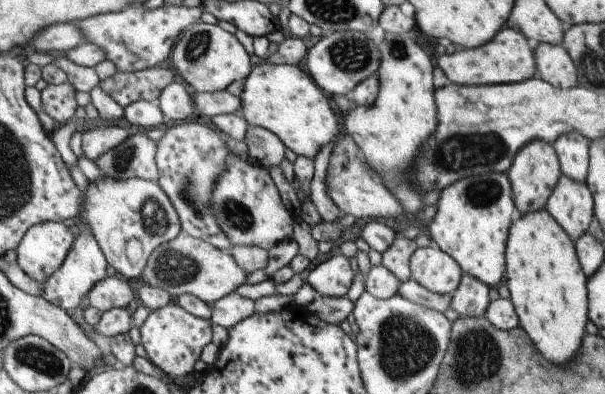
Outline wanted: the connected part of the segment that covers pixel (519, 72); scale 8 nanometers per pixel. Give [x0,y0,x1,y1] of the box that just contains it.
[437,29,534,86]

